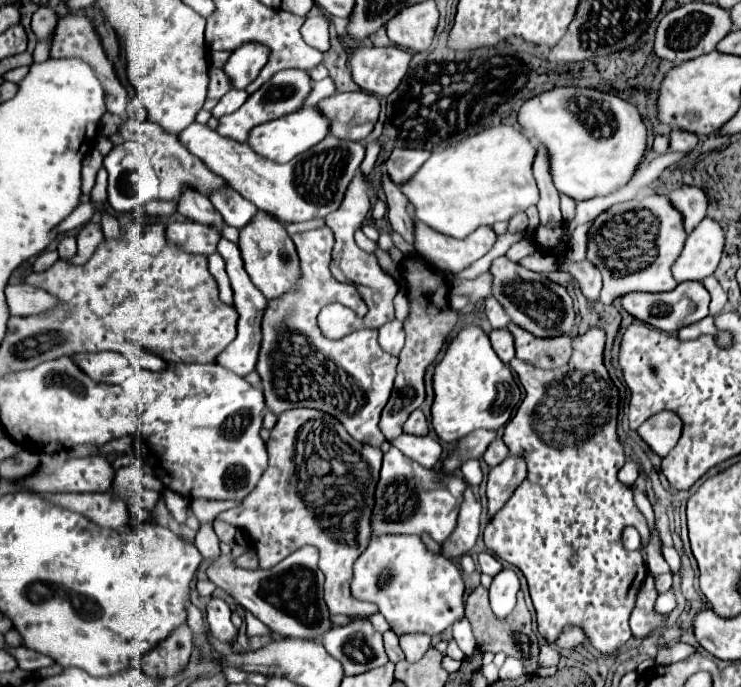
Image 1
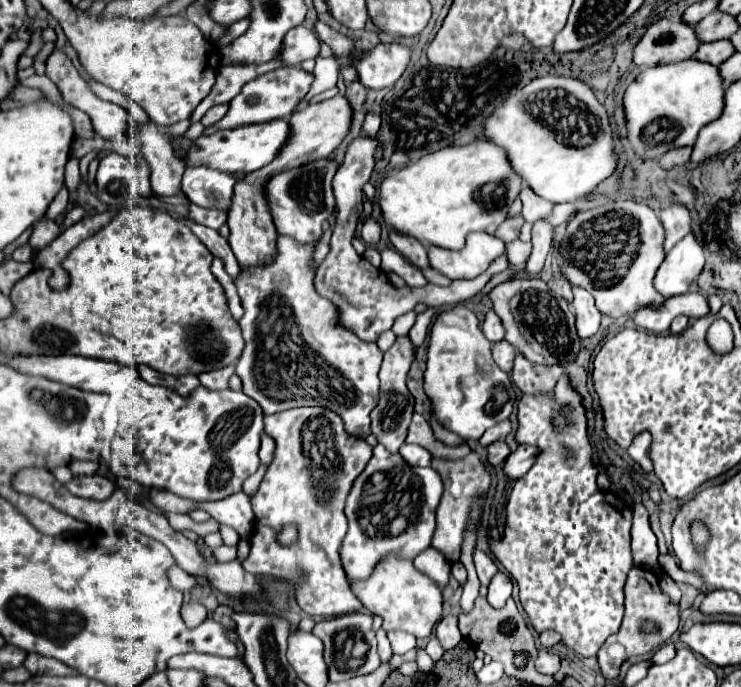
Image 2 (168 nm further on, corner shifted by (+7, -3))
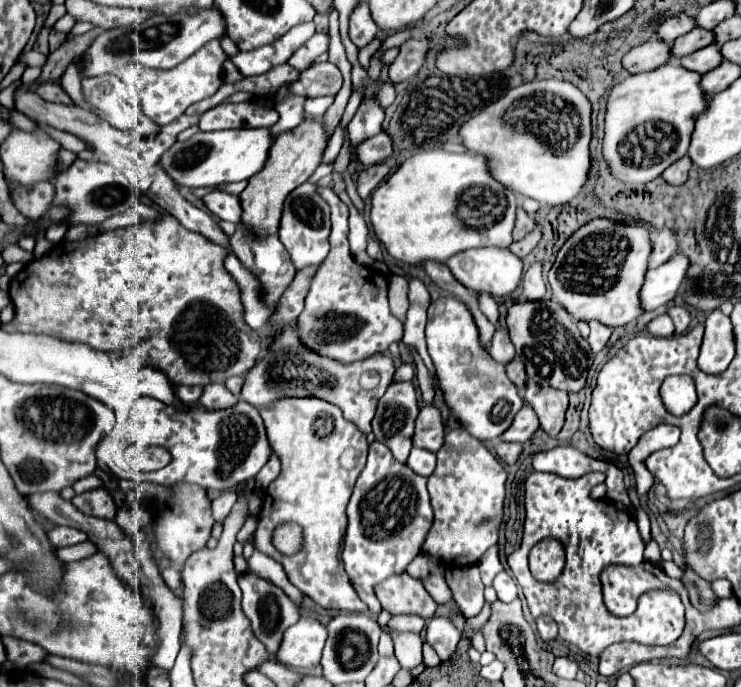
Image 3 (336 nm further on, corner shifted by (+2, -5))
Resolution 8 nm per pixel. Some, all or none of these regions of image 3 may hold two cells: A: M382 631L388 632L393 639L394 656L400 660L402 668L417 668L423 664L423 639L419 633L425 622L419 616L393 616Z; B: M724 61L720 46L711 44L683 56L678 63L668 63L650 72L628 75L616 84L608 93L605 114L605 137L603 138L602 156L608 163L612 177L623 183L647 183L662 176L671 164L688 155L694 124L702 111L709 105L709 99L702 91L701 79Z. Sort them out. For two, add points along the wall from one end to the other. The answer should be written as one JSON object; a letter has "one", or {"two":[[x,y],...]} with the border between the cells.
{"A":{"two":[[388,625],[391,630],[396,632],[413,632],[418,634]]},"B":{"two":[[678,63],[689,70],[697,71],[703,75]]}}

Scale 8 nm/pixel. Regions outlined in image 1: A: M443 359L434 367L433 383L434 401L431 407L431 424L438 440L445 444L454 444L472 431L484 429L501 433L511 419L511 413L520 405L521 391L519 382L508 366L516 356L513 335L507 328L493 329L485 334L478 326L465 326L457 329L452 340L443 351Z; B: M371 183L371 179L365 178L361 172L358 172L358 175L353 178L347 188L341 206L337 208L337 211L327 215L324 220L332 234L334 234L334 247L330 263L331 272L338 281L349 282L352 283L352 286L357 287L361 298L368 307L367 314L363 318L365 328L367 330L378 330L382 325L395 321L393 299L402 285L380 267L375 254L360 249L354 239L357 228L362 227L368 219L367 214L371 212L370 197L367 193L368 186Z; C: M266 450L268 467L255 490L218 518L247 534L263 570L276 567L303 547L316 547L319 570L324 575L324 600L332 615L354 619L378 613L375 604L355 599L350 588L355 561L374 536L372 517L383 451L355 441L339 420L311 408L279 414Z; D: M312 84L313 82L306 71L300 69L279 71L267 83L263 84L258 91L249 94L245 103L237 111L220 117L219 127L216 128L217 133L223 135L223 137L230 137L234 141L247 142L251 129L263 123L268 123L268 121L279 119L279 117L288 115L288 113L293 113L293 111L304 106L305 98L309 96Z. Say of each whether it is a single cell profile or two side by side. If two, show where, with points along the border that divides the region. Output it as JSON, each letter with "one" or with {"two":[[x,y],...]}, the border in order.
{"A":{"two":[[488,335],[492,350],[507,364]]},"B":"one","C":"one","D":"one"}

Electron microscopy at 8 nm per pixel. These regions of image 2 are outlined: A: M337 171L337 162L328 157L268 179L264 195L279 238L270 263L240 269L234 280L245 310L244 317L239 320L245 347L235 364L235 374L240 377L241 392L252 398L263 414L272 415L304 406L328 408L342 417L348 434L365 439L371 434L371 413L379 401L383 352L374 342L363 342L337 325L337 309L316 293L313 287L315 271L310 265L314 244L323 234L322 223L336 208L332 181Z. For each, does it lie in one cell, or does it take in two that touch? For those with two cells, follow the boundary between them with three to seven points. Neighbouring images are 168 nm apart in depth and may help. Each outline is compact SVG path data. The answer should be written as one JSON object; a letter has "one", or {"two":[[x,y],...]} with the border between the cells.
{"A":{"two":[[279,236],[289,236],[299,244],[313,244]]}}

